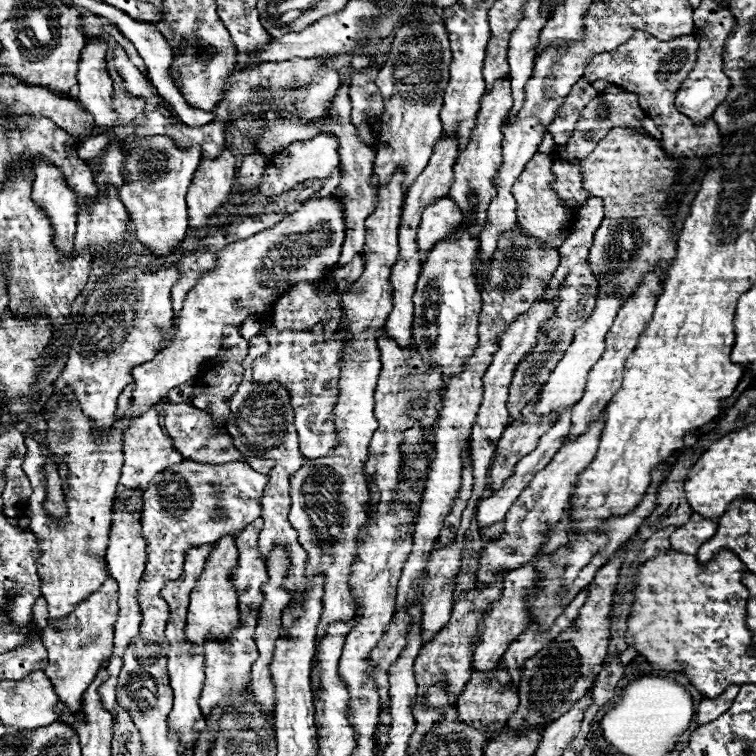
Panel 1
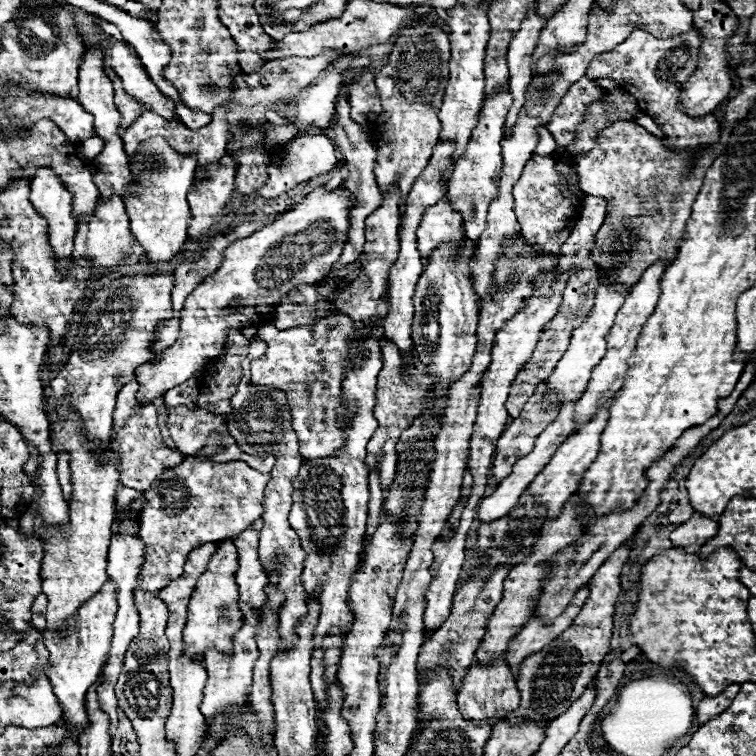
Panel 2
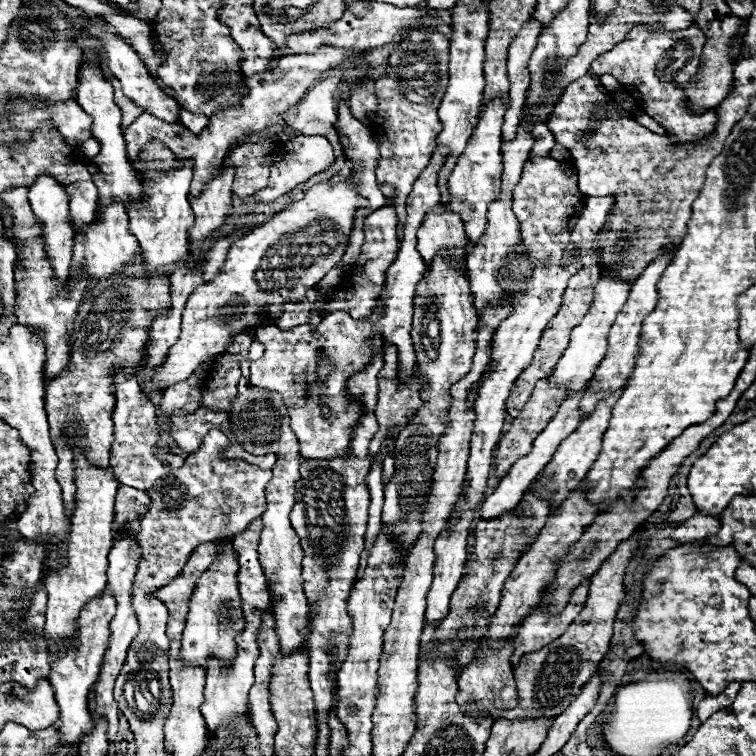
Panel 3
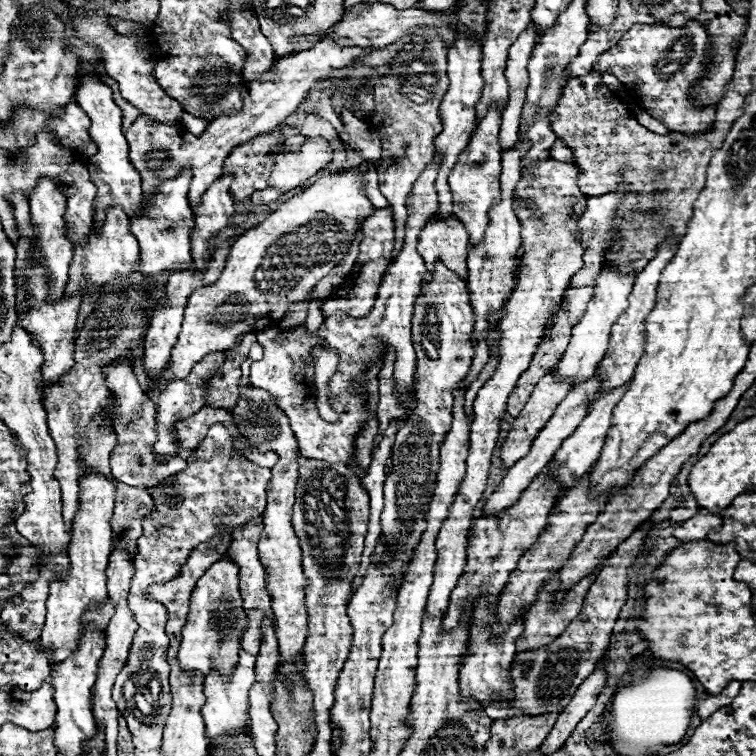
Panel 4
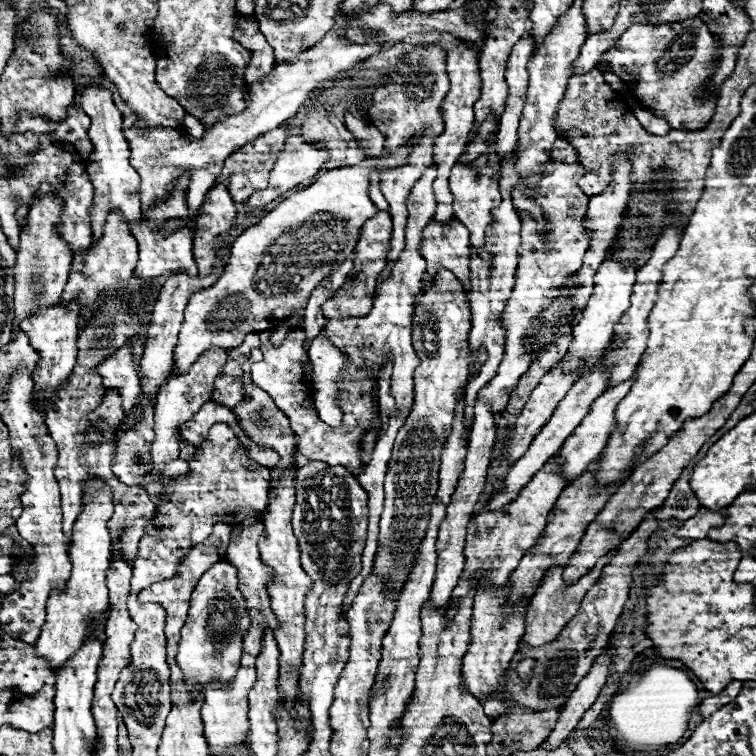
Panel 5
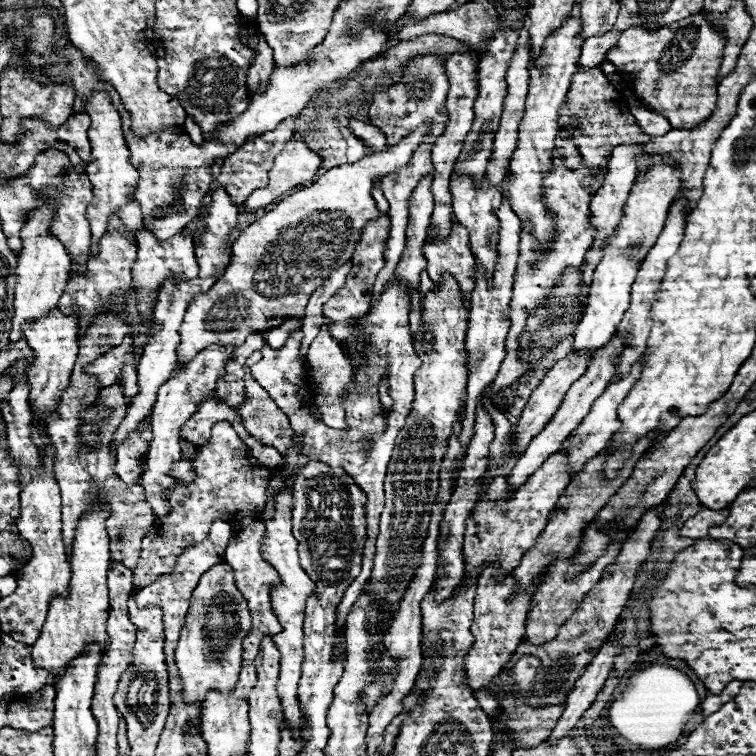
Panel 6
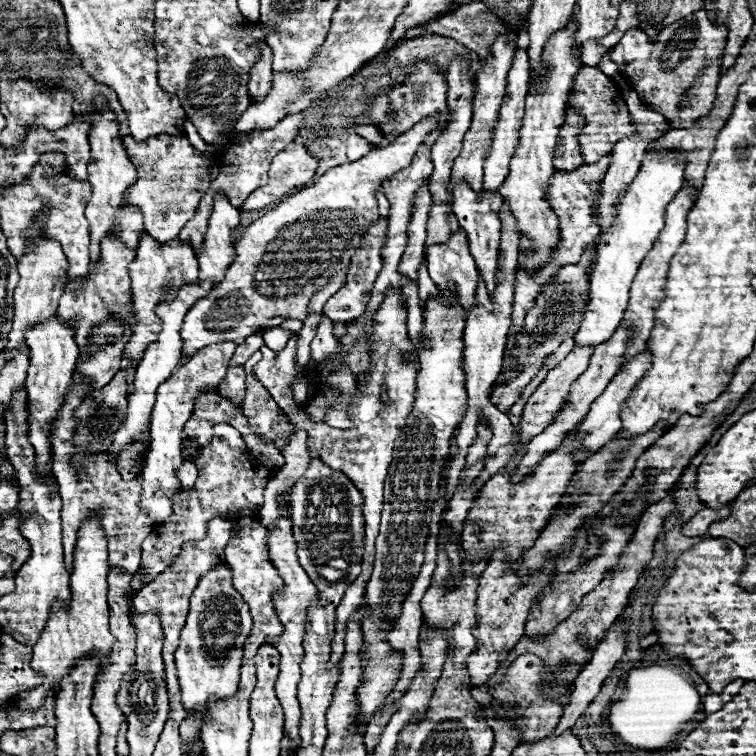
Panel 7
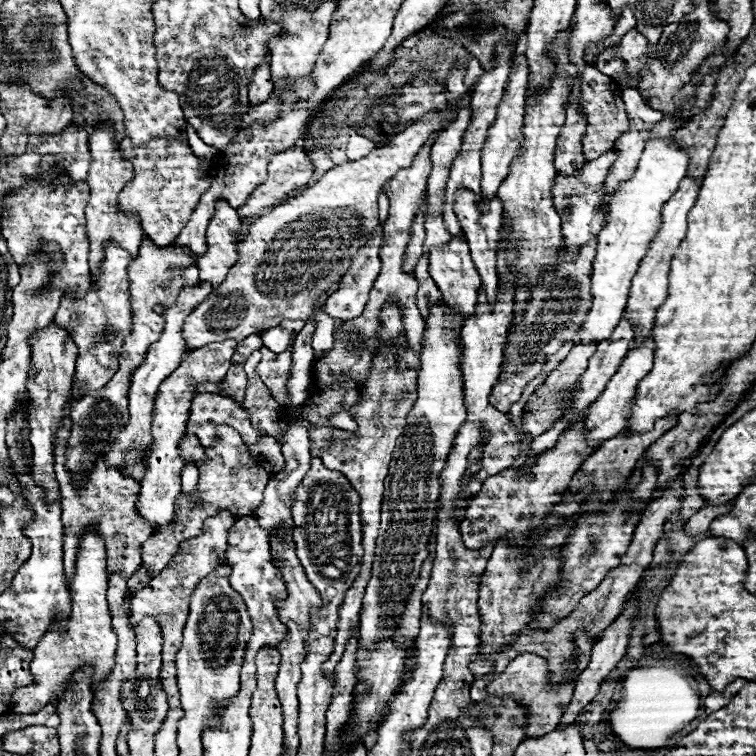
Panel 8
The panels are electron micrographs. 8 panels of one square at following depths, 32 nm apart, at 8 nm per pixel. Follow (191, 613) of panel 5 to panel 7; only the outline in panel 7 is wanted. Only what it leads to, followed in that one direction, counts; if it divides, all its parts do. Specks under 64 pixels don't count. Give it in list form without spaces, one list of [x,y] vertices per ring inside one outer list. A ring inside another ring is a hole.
[[[222,564],[212,568],[208,574],[202,576],[190,598],[190,612],[186,618],[186,626],[182,628],[180,634],[180,646],[176,650],[176,668],[180,678],[182,704],[186,708],[196,710],[194,716],[188,716],[180,726],[180,736],[184,744],[190,744],[200,736],[208,698],[212,694],[224,698],[236,692],[242,664],[242,648],[250,630],[252,618],[248,612],[248,604],[242,600],[240,592],[236,592],[236,588],[232,586],[230,566]]]

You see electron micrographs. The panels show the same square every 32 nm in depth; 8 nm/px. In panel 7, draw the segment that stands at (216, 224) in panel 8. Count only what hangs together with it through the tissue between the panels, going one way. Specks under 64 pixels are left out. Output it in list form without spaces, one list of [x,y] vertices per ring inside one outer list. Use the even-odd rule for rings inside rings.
[[[218,192],[212,216],[208,218],[208,230],[204,236],[204,248],[196,252],[200,264],[200,280],[212,278],[214,284],[220,282],[234,260],[234,240],[232,232],[238,228],[238,208],[228,204],[228,198]]]

